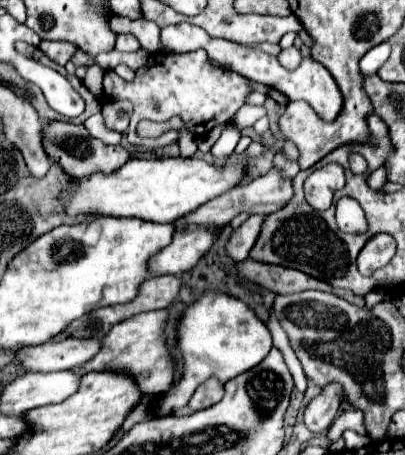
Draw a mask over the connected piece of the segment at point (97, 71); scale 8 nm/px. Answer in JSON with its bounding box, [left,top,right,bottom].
[84,65,102,97]

